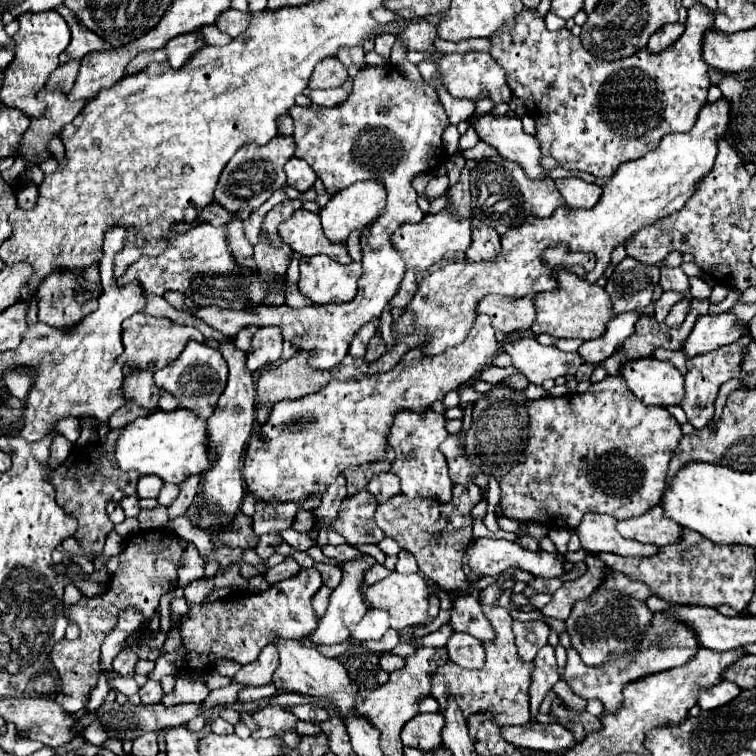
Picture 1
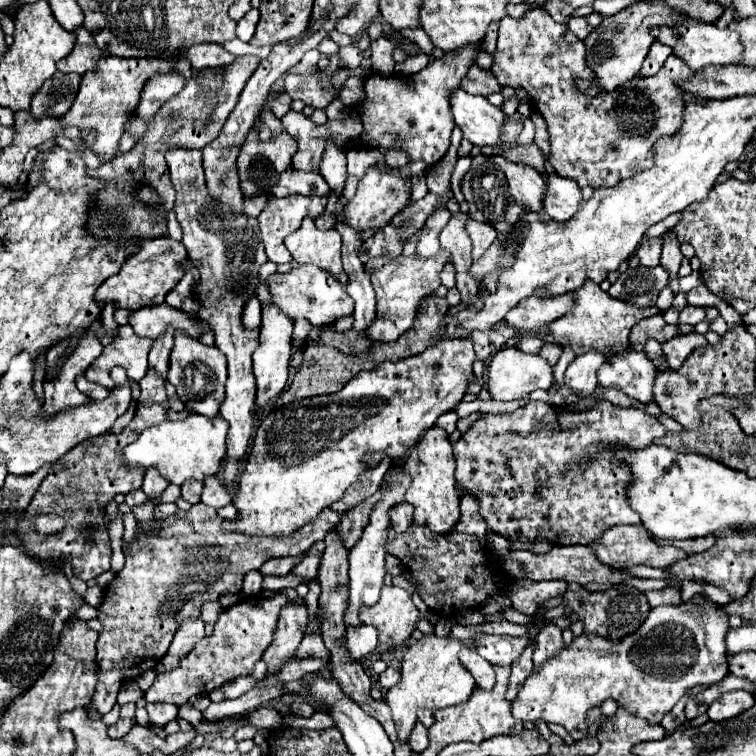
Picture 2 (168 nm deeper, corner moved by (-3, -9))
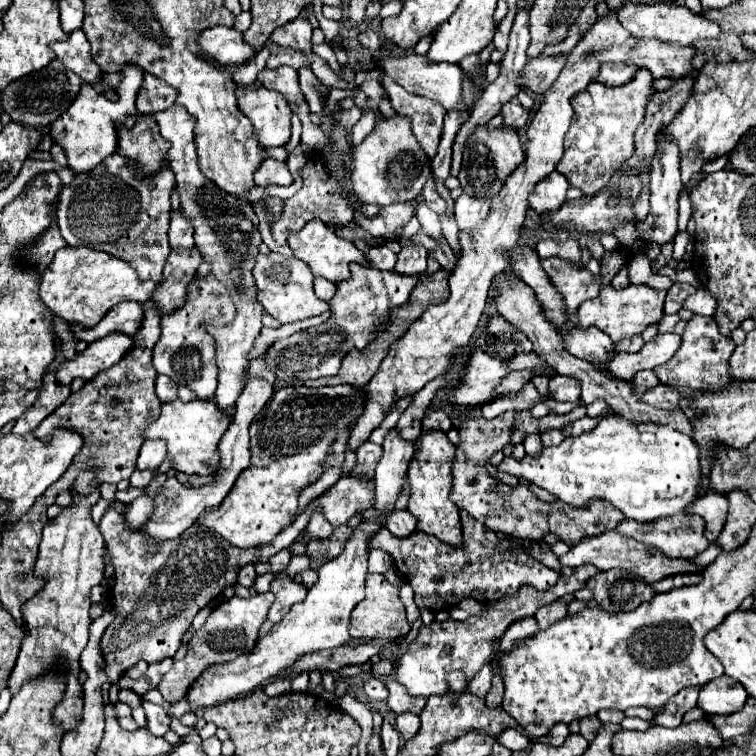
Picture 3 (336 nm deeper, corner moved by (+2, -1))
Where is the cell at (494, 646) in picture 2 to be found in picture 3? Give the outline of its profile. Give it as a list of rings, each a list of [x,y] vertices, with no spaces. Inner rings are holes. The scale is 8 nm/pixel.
[[[527,616],[527,620],[517,620],[517,622],[511,624],[511,628],[507,628],[507,632],[503,634],[497,654],[511,650],[519,640],[525,640],[525,638],[533,636],[537,630],[539,630],[539,626],[537,626],[535,616]]]

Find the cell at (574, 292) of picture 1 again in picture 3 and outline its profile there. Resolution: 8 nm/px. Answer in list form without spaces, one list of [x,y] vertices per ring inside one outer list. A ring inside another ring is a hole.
[[[603,286],[599,296],[593,300],[587,300],[579,306],[579,324],[581,328],[597,326],[601,332],[605,332],[613,342],[619,342],[623,338],[631,340],[637,334],[643,334],[643,330],[651,324],[657,324],[663,318],[663,302],[665,292],[655,290],[649,286],[629,286],[625,290],[613,290],[611,286]]]

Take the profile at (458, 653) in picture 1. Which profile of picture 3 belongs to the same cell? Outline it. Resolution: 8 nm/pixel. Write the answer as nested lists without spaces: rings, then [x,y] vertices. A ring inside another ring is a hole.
[[[485,664],[485,666],[481,668],[481,672],[477,672],[475,678],[473,678],[471,684],[469,684],[471,694],[473,694],[473,696],[479,696],[479,698],[485,698],[487,692],[489,692],[489,688],[491,688],[491,678],[493,678],[493,674],[491,674],[491,664]]]

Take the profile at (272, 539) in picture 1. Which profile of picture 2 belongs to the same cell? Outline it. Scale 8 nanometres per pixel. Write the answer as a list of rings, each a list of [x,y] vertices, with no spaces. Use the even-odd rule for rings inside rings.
[[[305,553],[295,556],[294,558],[276,558],[276,560],[266,560],[260,568],[260,572],[264,576],[274,574],[274,576],[286,576],[300,560],[304,557]]]

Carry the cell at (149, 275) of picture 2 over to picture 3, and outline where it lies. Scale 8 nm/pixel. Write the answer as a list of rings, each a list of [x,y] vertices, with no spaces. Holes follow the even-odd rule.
[[[85,246],[79,248],[63,248],[55,252],[53,262],[43,274],[43,282],[39,286],[41,300],[69,324],[83,324],[87,328],[99,324],[99,320],[123,300],[145,302],[151,298],[155,290],[153,282],[139,282],[137,272],[123,260],[113,258],[105,252],[91,250]]]

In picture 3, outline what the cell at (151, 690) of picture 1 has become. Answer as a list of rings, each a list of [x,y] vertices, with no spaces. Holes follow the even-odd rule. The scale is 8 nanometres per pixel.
[[[141,702],[147,714],[147,730],[153,736],[163,736],[169,730],[169,716],[163,706],[157,706],[153,702]]]

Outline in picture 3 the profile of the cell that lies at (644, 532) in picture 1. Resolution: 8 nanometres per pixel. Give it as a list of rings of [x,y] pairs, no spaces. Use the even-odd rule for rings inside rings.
[[[711,492],[711,496],[701,496],[691,504],[691,512],[705,520],[705,536],[709,542],[715,542],[723,530],[723,520],[727,518],[727,496],[715,492]]]

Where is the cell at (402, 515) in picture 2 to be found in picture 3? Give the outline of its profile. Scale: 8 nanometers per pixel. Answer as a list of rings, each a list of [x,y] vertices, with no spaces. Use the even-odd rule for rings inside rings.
[[[399,510],[399,512],[393,512],[387,516],[385,526],[393,536],[407,538],[417,530],[417,520],[415,520],[415,516],[411,516],[409,510]]]

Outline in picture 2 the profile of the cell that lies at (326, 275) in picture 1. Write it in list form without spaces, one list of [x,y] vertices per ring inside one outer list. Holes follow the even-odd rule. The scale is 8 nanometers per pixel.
[[[312,264],[292,268],[286,274],[276,272],[268,278],[268,286],[270,286],[272,300],[292,320],[306,318],[314,326],[326,326],[326,324],[332,324],[334,320],[338,320],[342,316],[350,316],[354,312],[354,300],[348,296],[346,288],[330,272],[324,272],[322,268],[316,268]]]

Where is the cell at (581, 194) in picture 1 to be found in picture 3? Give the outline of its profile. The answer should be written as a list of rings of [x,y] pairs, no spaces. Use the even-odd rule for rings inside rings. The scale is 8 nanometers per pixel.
[[[557,170],[551,172],[549,176],[545,176],[531,192],[531,196],[527,198],[529,208],[537,214],[543,212],[555,212],[563,206],[565,202],[565,192],[567,192],[569,184],[567,178],[563,174],[559,174]]]

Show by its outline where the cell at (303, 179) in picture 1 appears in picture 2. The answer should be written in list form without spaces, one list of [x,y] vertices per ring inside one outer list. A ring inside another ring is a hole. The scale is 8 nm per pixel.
[[[288,168],[282,176],[278,186],[272,188],[272,194],[276,198],[288,198],[294,194],[306,194],[306,196],[326,196],[330,192],[326,180],[320,174],[314,172],[300,172],[296,168]]]

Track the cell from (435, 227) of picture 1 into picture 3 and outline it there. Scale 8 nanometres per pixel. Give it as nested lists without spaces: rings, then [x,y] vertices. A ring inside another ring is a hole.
[[[353,262],[351,276],[347,280],[335,282],[337,292],[327,302],[331,316],[315,328],[307,328],[291,334],[289,338],[273,342],[263,354],[263,360],[277,380],[285,384],[335,376],[345,352],[363,350],[371,340],[375,340],[375,334],[387,324],[391,310],[407,302],[417,280],[419,276],[399,276],[389,270],[377,270]]]

